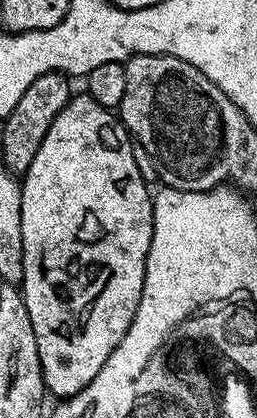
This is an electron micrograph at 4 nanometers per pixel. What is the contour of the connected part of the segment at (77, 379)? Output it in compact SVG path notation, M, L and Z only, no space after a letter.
M87 94L74 95L51 122L35 162L21 184L23 214L23 278L19 285L31 314L35 346L39 346L41 373L46 389L57 398L74 396L103 370L111 350L123 342L123 334L139 310L143 278L153 233L153 196L133 157L135 144L124 124L110 109L99 106Z

